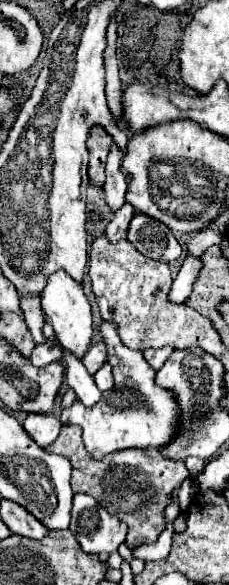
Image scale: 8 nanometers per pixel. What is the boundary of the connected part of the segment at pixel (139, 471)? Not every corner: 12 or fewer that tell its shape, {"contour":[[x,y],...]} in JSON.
{"contour":[[76,425],[48,453],[72,461],[72,491],[128,525],[130,549],[164,531],[188,477],[158,449],[92,459]]}

